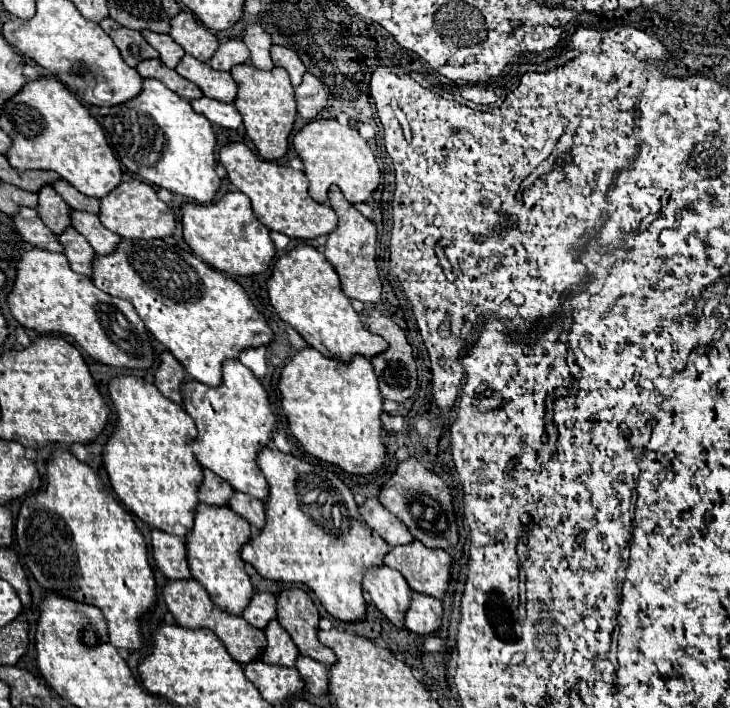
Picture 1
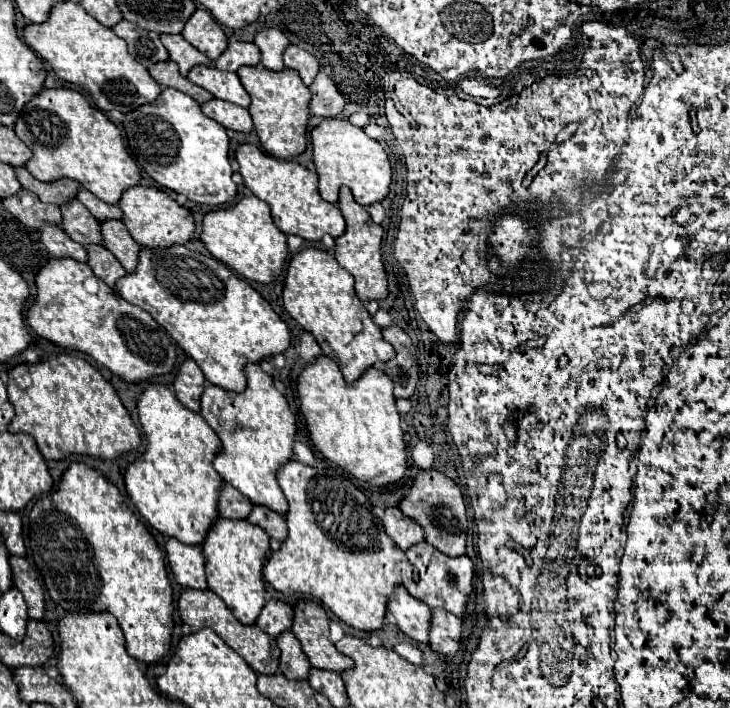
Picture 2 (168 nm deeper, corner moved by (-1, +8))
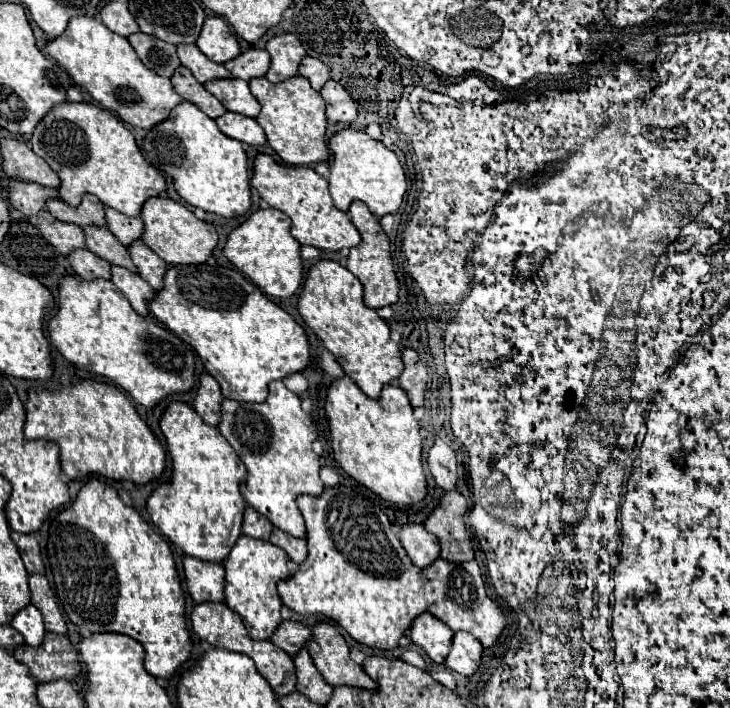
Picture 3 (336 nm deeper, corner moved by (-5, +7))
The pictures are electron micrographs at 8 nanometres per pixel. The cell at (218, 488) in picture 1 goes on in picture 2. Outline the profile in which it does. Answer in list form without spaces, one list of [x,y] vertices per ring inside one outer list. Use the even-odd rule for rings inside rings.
[[[223,481],[221,491],[219,491],[219,515],[229,517],[229,519],[245,519],[251,511],[251,501],[241,495],[233,485]]]

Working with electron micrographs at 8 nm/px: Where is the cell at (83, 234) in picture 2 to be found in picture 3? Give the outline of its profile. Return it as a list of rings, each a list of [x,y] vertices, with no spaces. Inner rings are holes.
[[[87,226],[83,230],[85,230],[85,236],[87,236],[87,248],[93,254],[97,254],[99,258],[107,260],[109,264],[123,266],[123,268],[127,268],[131,272],[137,272],[127,248],[121,242],[117,242],[117,238],[107,228]]]

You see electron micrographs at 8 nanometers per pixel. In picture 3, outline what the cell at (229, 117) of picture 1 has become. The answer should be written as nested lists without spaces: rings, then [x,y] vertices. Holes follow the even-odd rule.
[[[227,112],[221,118],[217,118],[215,122],[217,122],[219,130],[233,140],[253,144],[253,146],[263,146],[267,142],[263,128],[253,118],[247,118],[247,116],[235,114],[235,112]]]

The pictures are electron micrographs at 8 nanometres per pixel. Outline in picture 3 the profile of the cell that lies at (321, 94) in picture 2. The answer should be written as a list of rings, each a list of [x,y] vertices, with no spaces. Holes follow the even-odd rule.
[[[329,80],[325,84],[325,88],[321,90],[321,96],[327,102],[327,120],[331,124],[337,124],[337,122],[349,124],[349,122],[353,122],[357,118],[359,112],[357,112],[355,100],[335,80]]]

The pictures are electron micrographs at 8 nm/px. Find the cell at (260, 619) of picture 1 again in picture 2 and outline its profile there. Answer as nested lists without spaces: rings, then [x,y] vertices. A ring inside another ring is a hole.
[[[271,599],[265,603],[265,607],[261,609],[255,623],[267,635],[277,637],[277,633],[291,629],[291,619],[293,619],[293,607],[279,601],[279,599]]]

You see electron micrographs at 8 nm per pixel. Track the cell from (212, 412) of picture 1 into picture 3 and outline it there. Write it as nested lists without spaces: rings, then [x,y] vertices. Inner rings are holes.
[[[277,380],[269,384],[269,398],[263,404],[225,398],[223,416],[217,428],[247,468],[247,482],[241,486],[247,504],[269,518],[275,528],[295,538],[305,538],[305,522],[297,508],[297,496],[321,496],[325,484],[319,478],[321,458],[313,452],[317,428],[311,416],[301,410],[299,396]]]

